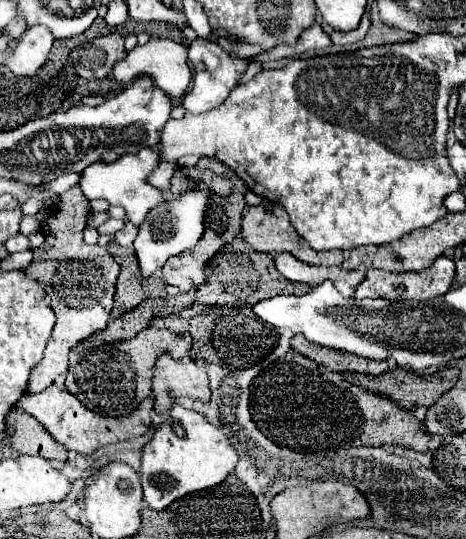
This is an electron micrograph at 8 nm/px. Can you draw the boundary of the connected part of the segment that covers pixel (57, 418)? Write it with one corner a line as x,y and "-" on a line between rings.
54,383
54,385
46,387
42,393
24,393
16,407
20,407
22,411
26,411
34,419
38,419
44,425
44,429
60,445
64,445
66,449
72,449
72,451
86,457
94,449
98,449
106,443
116,443
116,441
124,441
124,439
144,435
152,425
152,421
150,421
152,403
154,403
152,397
148,397
146,401
142,401
138,405
138,409
134,409
134,413
130,413
126,417
106,417
106,415
98,415
94,411
86,411
86,405
82,405
72,393
68,393
64,385

